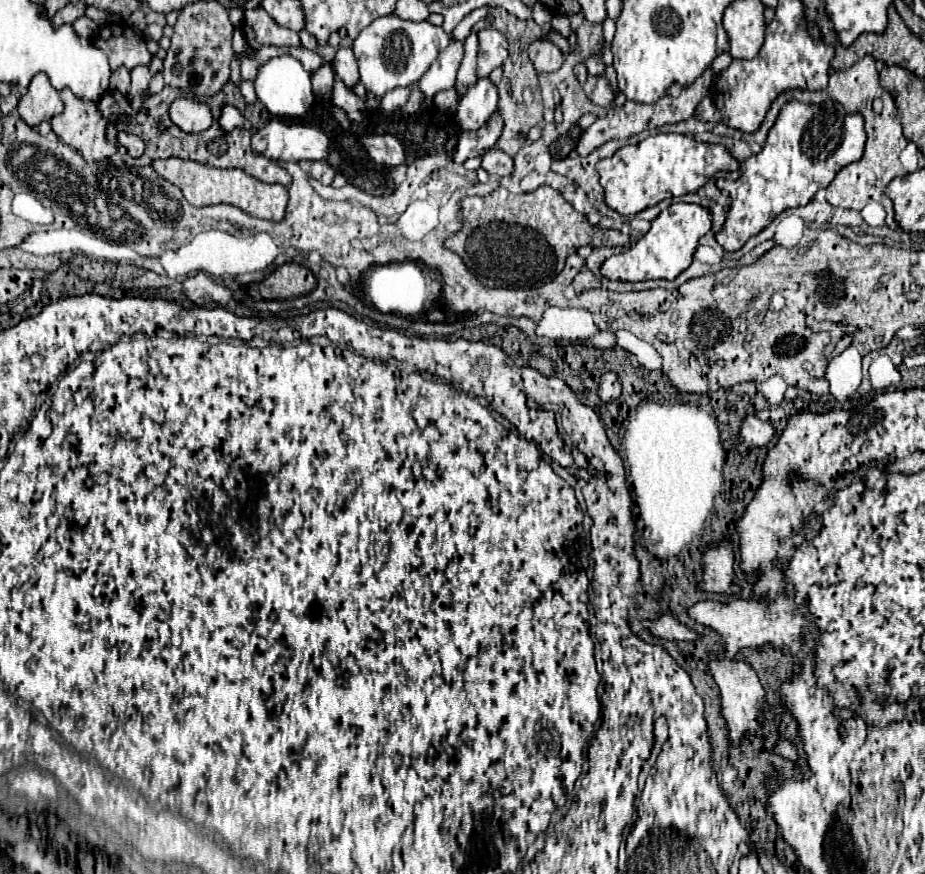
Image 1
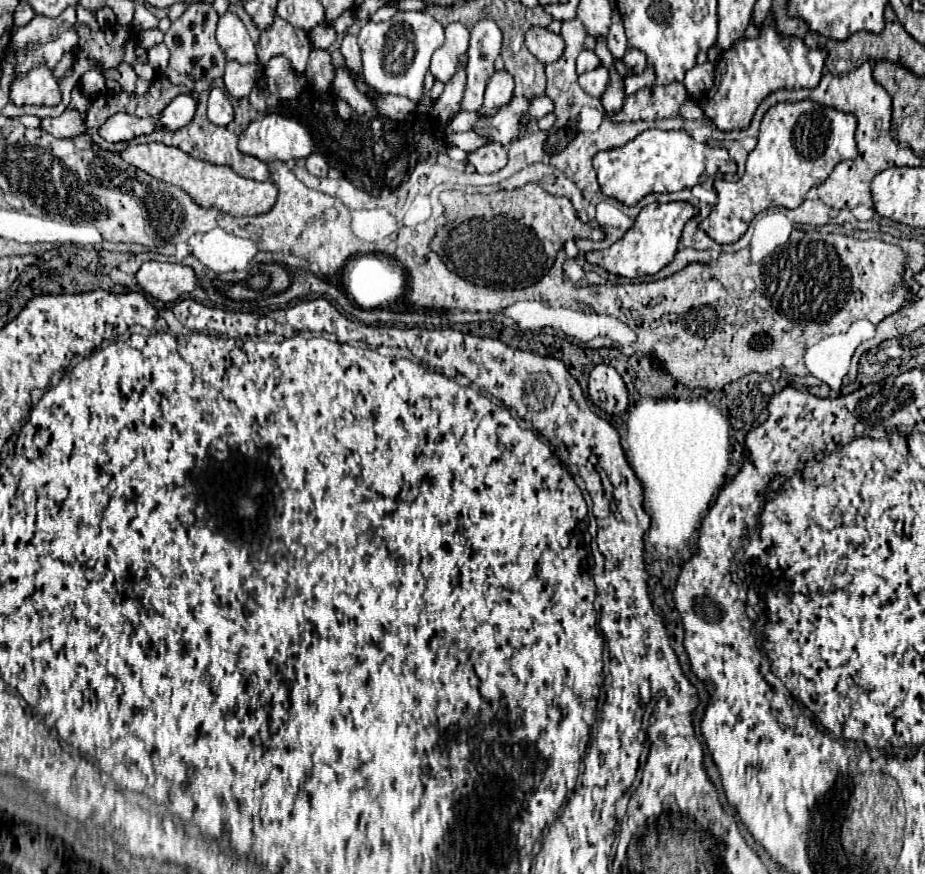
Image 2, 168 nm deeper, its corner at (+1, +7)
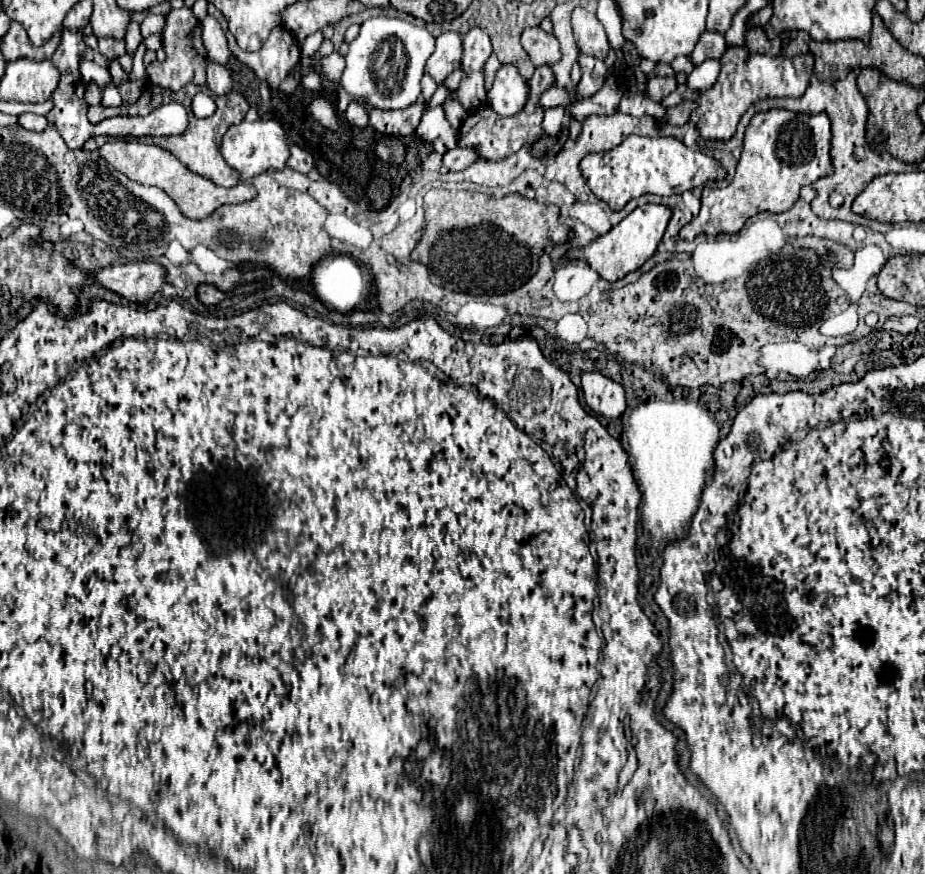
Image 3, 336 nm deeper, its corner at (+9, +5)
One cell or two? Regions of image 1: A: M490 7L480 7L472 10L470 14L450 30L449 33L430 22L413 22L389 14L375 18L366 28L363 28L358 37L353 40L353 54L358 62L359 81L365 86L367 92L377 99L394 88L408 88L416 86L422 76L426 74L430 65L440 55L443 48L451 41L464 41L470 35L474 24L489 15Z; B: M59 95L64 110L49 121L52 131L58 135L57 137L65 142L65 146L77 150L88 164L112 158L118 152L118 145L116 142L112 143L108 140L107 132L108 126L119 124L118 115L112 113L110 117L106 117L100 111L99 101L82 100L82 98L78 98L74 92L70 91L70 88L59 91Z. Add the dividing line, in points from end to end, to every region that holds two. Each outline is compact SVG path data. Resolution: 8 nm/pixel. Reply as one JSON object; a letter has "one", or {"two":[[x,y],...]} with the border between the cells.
{"A":"one","B":"one"}

